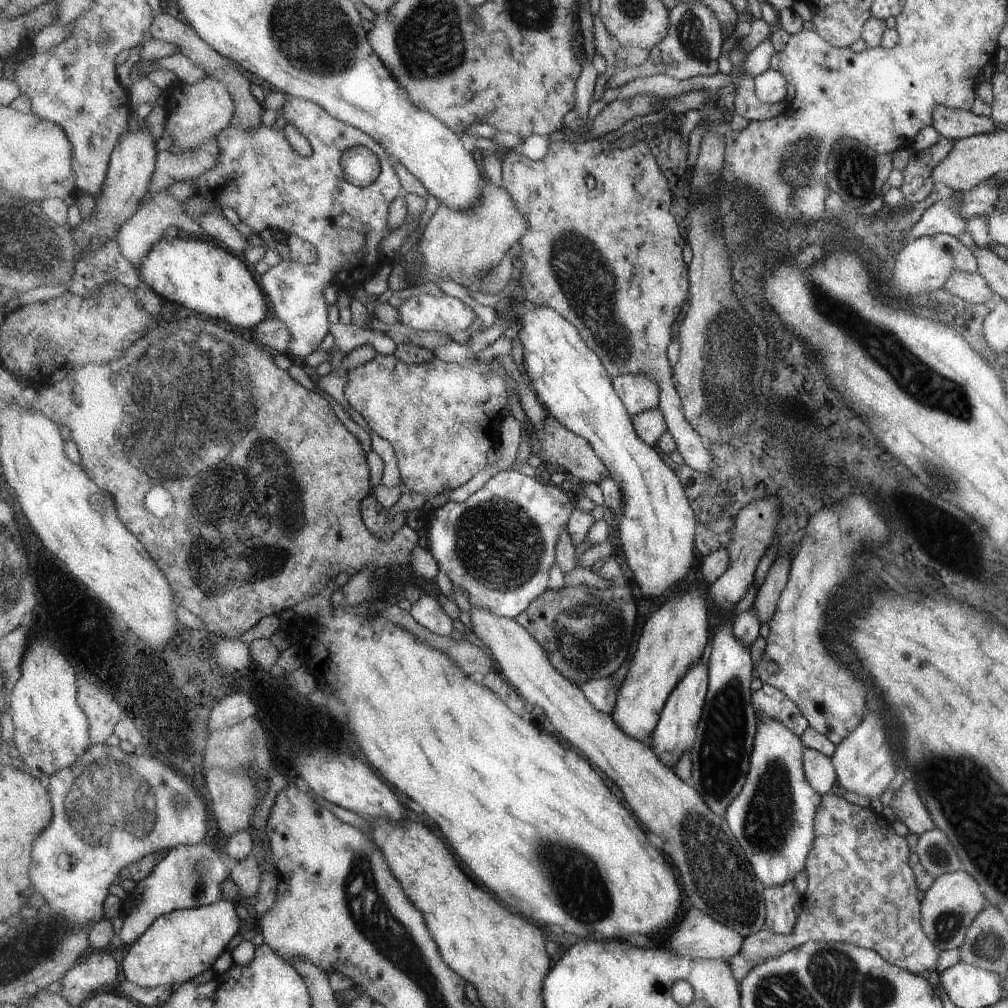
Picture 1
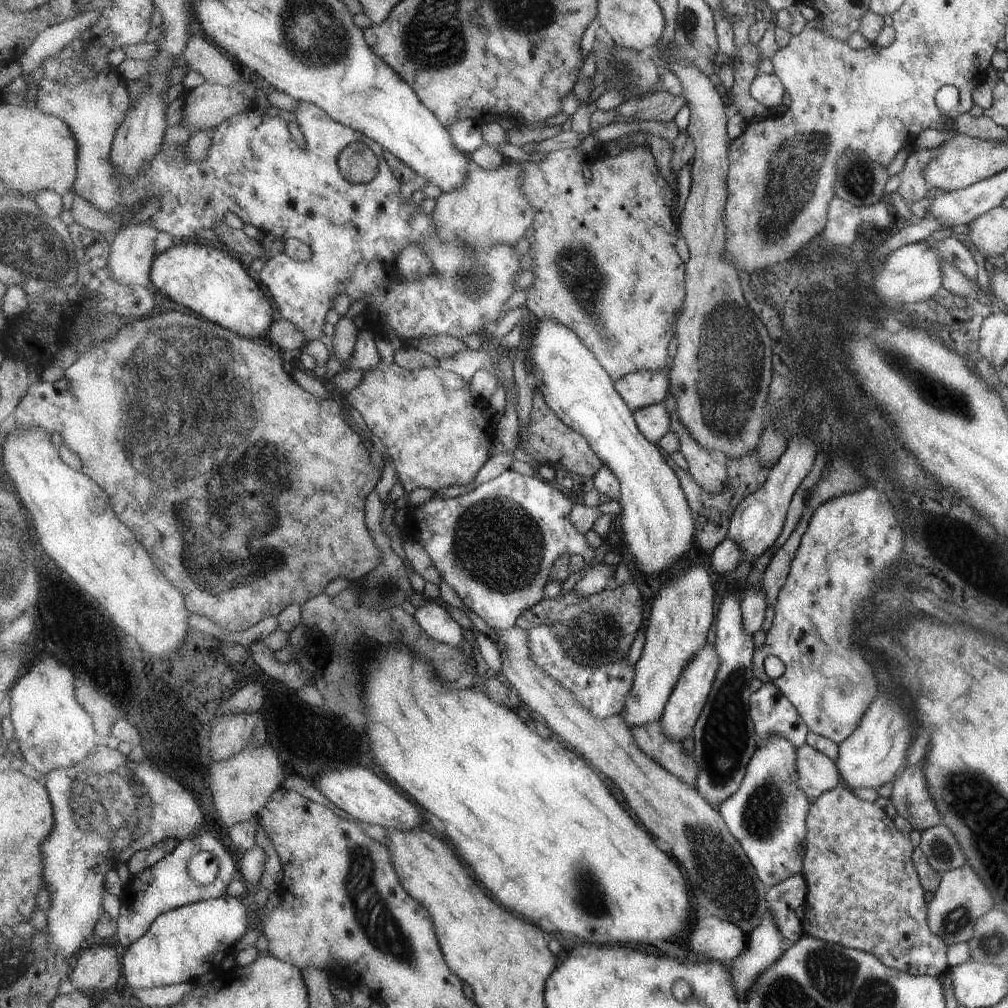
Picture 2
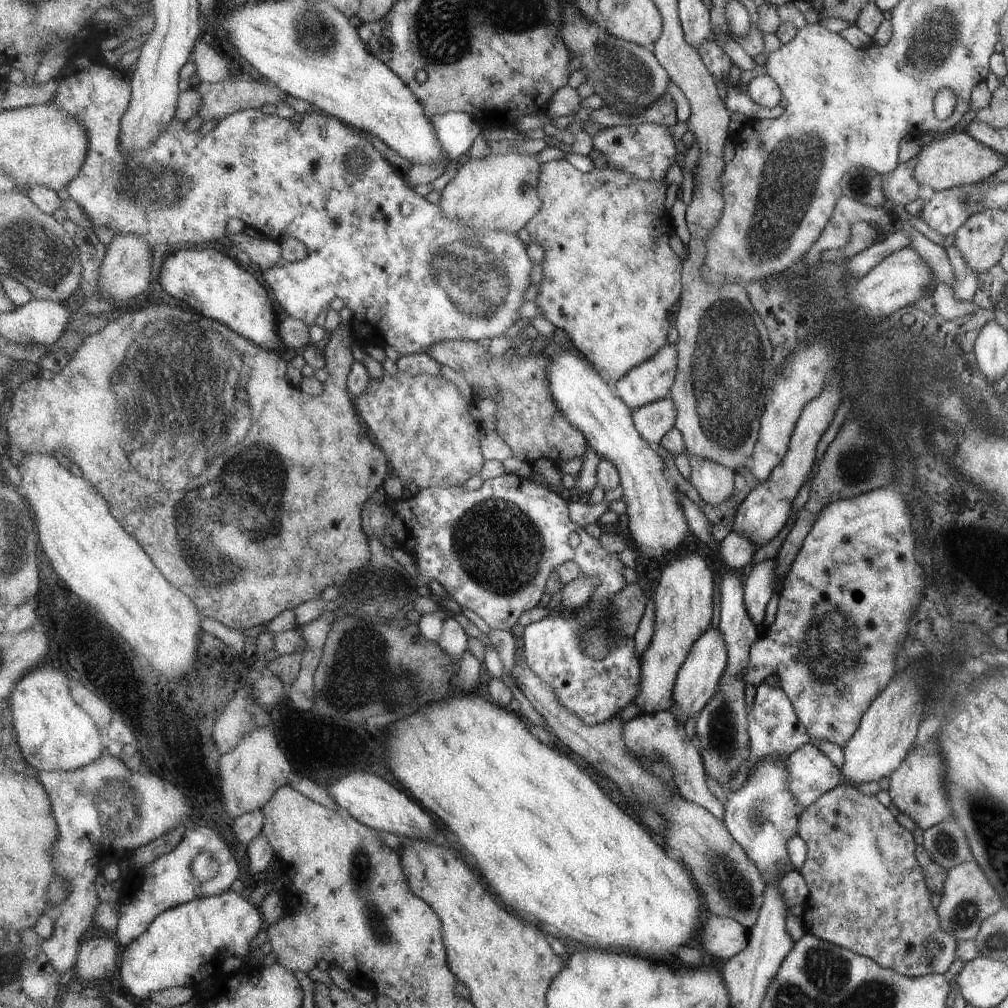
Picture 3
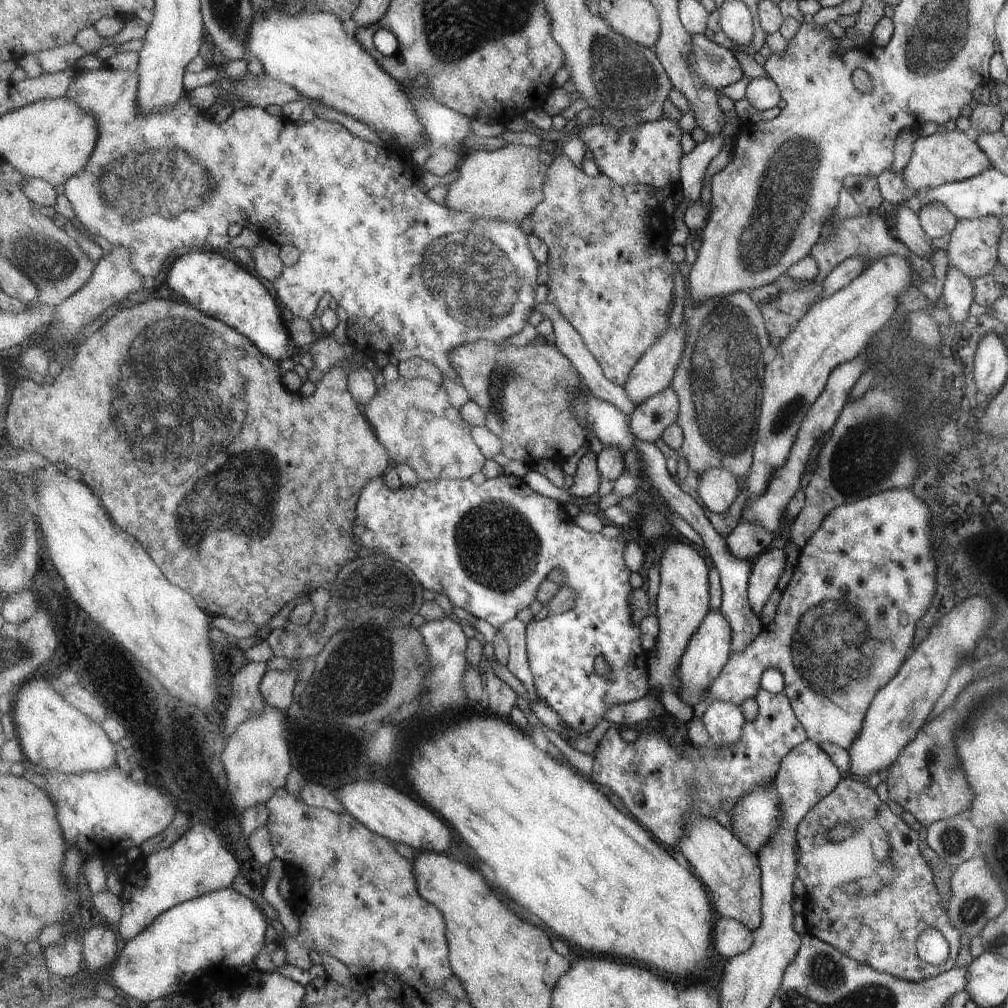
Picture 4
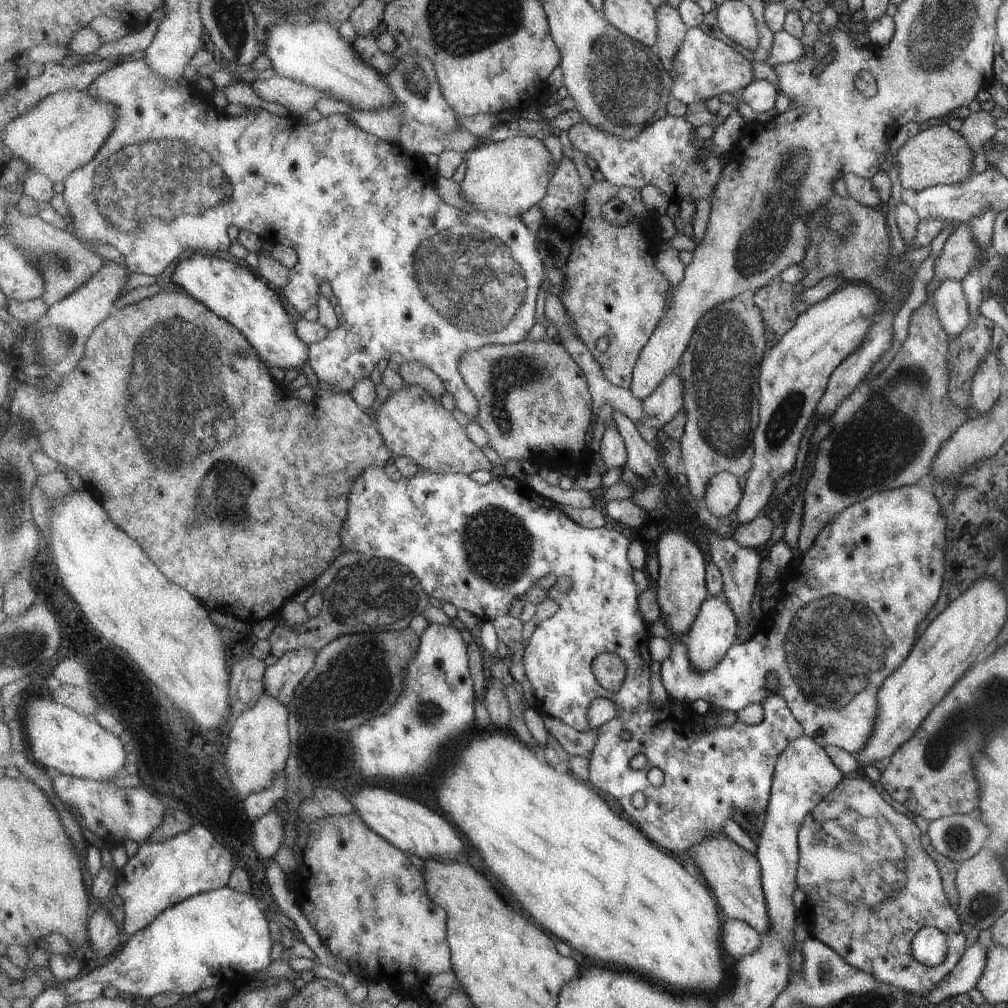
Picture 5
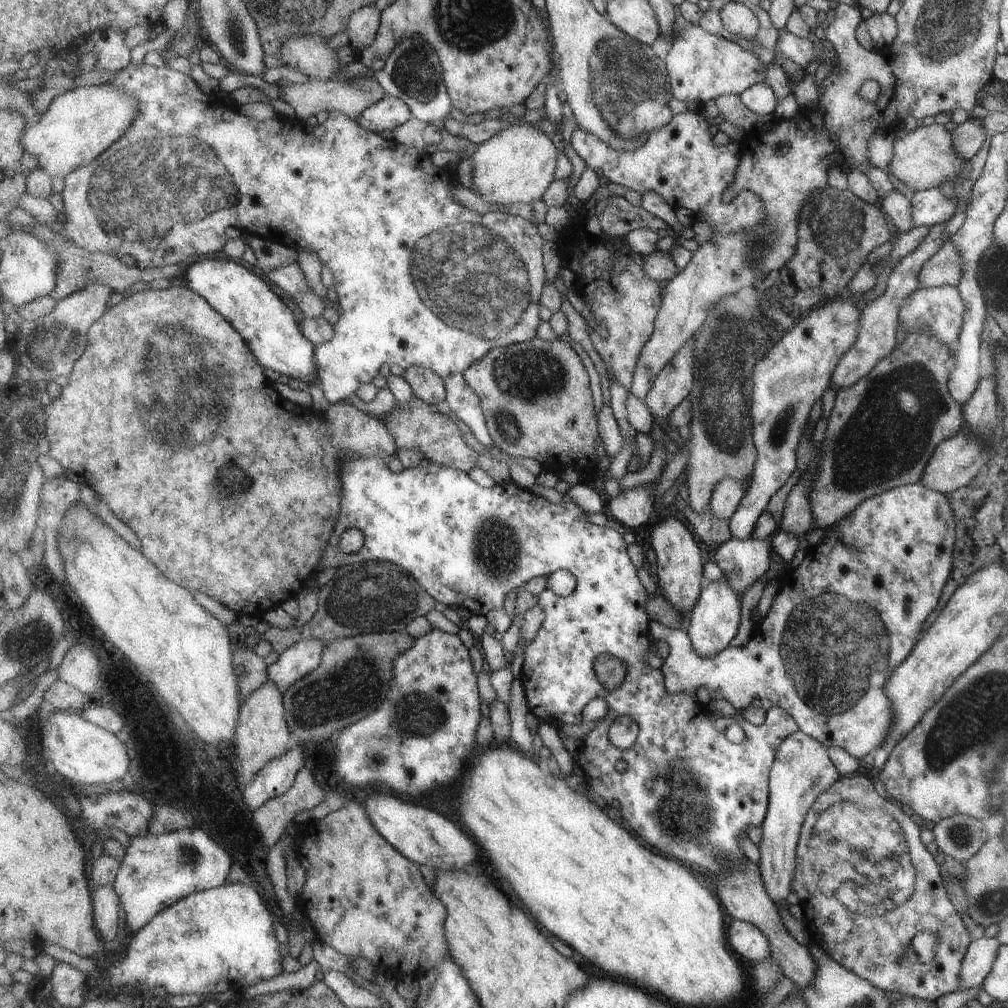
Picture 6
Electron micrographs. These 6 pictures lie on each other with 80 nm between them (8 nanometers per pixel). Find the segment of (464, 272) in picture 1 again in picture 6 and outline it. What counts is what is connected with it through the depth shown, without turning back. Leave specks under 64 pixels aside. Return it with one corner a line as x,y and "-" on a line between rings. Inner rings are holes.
519,121
503,128
469,153
474,164
475,191
484,201
493,204
529,204
541,201
555,182
559,153
561,152
553,144
551,135
543,133
536,124

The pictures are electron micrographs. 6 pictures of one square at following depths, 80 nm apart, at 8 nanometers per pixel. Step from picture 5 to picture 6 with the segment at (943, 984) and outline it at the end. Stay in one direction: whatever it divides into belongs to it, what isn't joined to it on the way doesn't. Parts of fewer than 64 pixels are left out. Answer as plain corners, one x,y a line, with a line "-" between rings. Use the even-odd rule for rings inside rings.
984,936
969,944
960,966
960,984
956,986
956,990
980,986
992,968
1000,945
997,938

